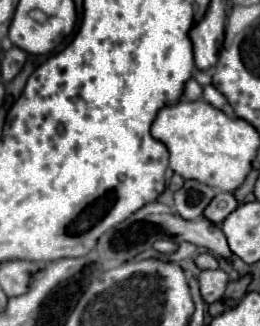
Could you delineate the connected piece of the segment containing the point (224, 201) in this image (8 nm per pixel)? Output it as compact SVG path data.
M222 192L222 194L214 196L212 202L206 206L204 218L210 220L212 224L218 224L218 222L222 222L230 212L234 212L236 206L238 206L236 198L234 198L230 192Z

